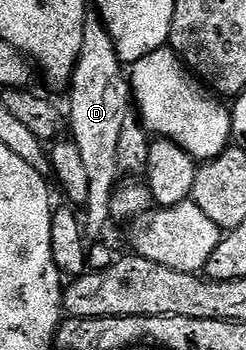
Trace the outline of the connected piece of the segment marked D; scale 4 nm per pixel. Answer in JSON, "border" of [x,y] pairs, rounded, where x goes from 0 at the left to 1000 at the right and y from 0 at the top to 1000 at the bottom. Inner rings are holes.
{"border":[[[419,77],[374,86],[337,114],[333,157],[293,234],[313,243],[280,289],[293,306],[289,386],[309,397],[305,420],[329,431],[366,517],[370,563],[354,591],[362,609],[337,631],[341,674],[382,700],[443,680],[467,651],[447,614],[447,574],[492,506],[492,386],[528,354],[533,311],[541,323],[528,217],[443,86]]]}

